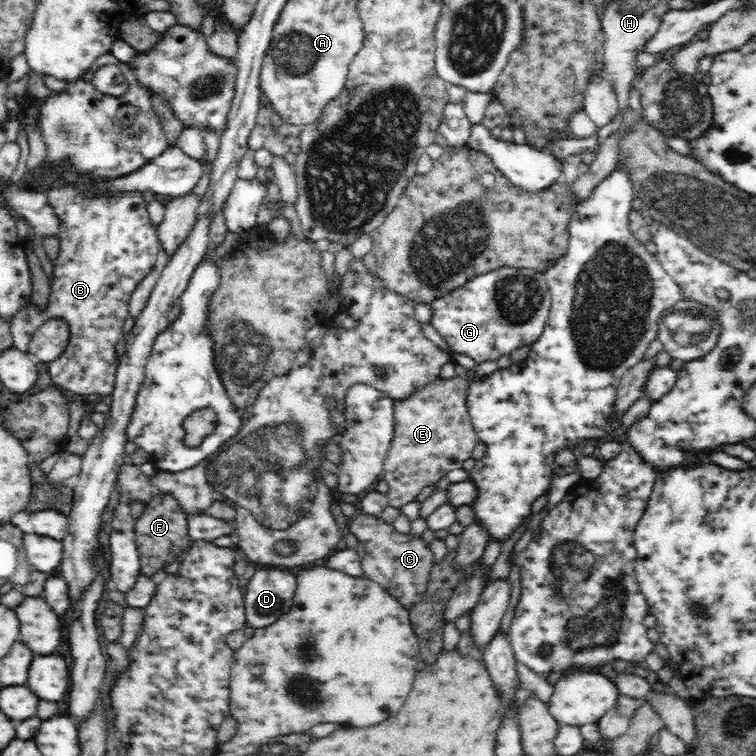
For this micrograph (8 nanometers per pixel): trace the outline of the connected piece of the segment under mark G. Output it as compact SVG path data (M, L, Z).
M500 268L476 276L460 290L430 304L430 324L456 354L466 354L477 364L509 356L520 346L531 346L545 327L551 310L551 294L541 271Z

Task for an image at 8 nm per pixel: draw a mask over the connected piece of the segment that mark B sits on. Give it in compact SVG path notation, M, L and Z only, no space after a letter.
M69 184L60 189L49 189L46 193L48 203L62 219L60 234L56 236L60 239L60 252L58 252L58 258L52 261L54 271L50 279L49 308L46 311L40 311L38 307L31 304L27 310L20 312L10 322L13 347L27 352L32 334L42 326L45 320L64 319L68 321L70 342L56 360L49 361L47 364L53 385L60 386L70 394L111 394L114 390L115 374L119 363L116 344L123 336L122 328L129 315L132 292L152 270L157 252L160 250L156 226L152 225L152 220L148 217L147 202L141 192L104 192L96 198L90 198L83 194L81 185Z

